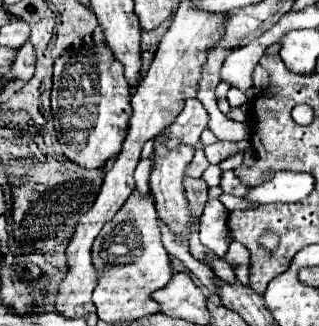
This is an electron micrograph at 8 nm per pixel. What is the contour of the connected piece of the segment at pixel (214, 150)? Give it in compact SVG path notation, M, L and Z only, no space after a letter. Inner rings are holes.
M244 138L240 142L220 142L218 140L216 144L206 146L204 152L206 152L206 158L210 164L220 164L222 160L226 160L226 158L246 150L246 148L250 148L250 138Z

